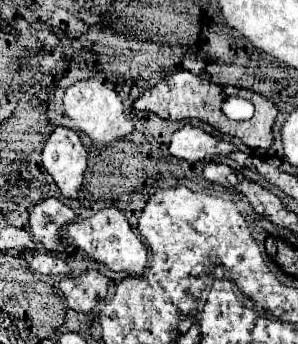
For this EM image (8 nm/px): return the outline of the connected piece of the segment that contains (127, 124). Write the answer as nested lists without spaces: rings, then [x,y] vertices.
[[[95,78],[81,80],[81,82],[73,84],[71,88],[67,88],[63,102],[65,102],[65,114],[75,122],[75,128],[81,130],[83,134],[87,134],[93,142],[109,144],[109,142],[133,132],[133,120],[129,116],[125,116],[119,94],[107,82],[99,82]]]

